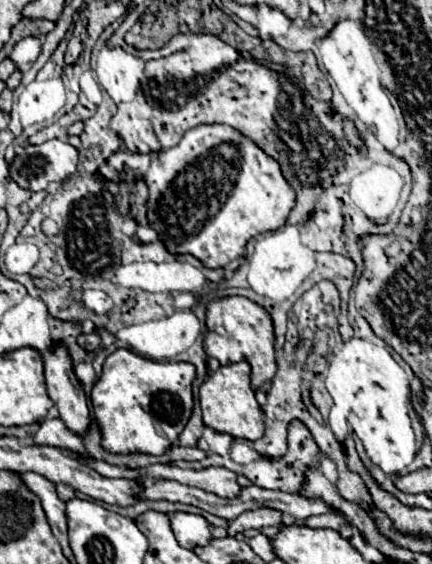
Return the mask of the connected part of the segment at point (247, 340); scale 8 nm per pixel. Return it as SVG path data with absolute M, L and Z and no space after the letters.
M223 297L219 301L211 301L207 305L207 337L205 337L205 351L209 357L217 359L221 365L247 361L251 365L251 379L253 389L259 389L263 383L269 383L275 373L275 335L269 313L253 303L247 297Z

